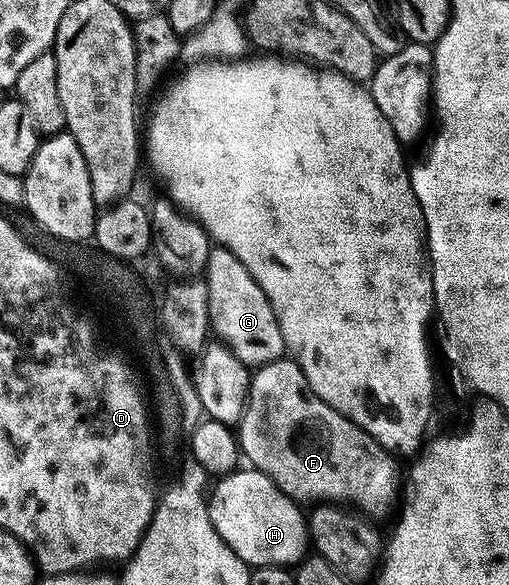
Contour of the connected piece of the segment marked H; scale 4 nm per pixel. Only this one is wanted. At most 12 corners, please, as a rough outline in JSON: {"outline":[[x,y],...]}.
{"outline":[[235,469],[211,528],[251,568],[297,564],[307,516],[263,471]]}

